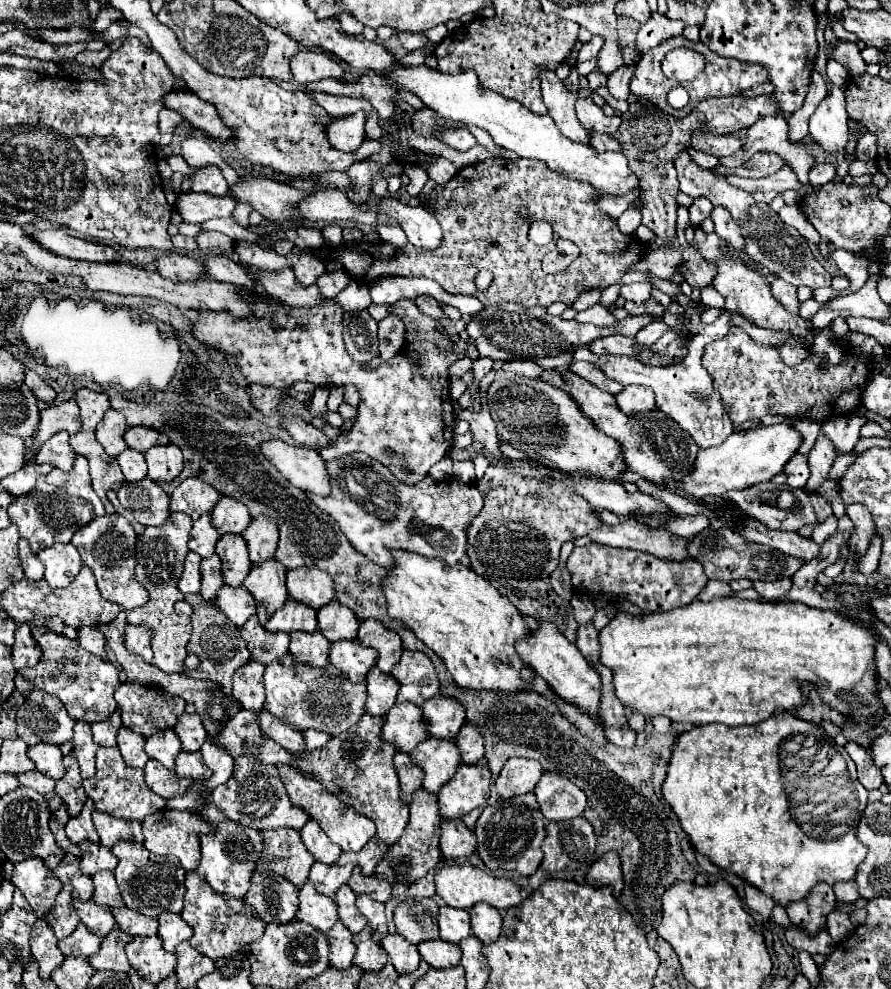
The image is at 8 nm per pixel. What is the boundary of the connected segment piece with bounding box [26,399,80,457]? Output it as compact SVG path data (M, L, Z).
M74 399L64 401L60 405L50 405L40 411L40 423L38 423L34 449L26 451L26 457L34 457L40 445L46 443L58 431L68 431L70 435L80 431L80 409Z

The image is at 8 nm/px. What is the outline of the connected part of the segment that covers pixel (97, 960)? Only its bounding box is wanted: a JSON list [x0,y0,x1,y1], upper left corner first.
[88,929,134,971]

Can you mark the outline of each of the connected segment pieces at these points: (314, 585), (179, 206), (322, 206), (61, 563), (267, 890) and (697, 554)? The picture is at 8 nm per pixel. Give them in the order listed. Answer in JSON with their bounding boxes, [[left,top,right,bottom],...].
[[286,567,334,609],[174,193,236,223],[300,189,380,225],[38,543,80,589],[244,873,298,923],[688,523,804,583]]

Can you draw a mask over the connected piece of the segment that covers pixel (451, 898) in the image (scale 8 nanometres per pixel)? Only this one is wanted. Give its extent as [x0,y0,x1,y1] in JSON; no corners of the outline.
[436,865,520,909]

